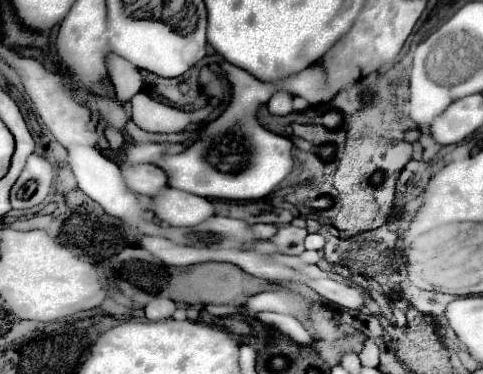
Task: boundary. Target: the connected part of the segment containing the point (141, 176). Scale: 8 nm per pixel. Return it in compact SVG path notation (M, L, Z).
M153 164L129 166L129 168L123 168L121 174L131 190L149 198L153 198L153 194L157 194L161 186L167 186L167 174L159 166L153 166Z

